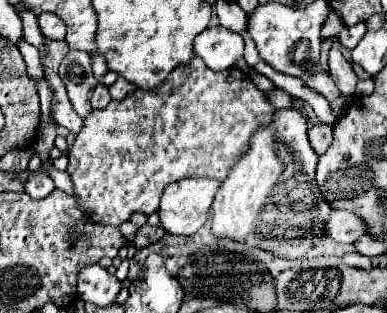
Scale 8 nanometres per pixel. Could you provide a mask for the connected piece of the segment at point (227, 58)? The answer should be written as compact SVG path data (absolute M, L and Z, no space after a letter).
M217 25L201 31L201 35L195 37L193 49L207 63L207 67L213 71L225 71L243 57L243 39L223 25Z

